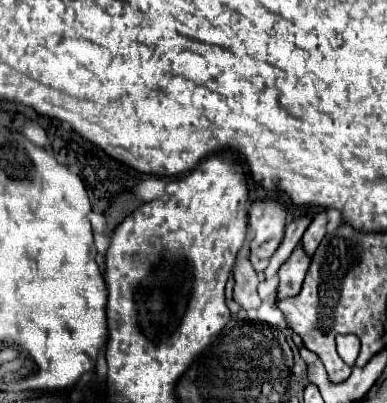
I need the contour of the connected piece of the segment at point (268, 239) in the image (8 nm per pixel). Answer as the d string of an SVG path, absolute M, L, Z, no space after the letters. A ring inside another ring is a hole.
M279 200L253 202L249 208L249 228L253 230L251 254L267 260L275 254L285 232L285 206Z

